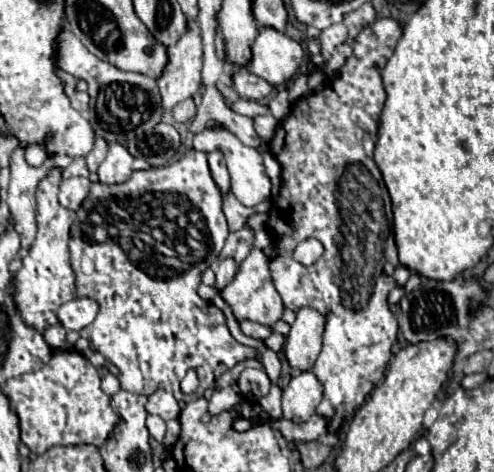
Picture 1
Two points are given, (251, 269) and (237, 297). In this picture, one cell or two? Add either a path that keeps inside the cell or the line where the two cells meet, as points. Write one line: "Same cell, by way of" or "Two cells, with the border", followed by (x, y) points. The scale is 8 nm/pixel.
Same cell, by way of (245, 286)

